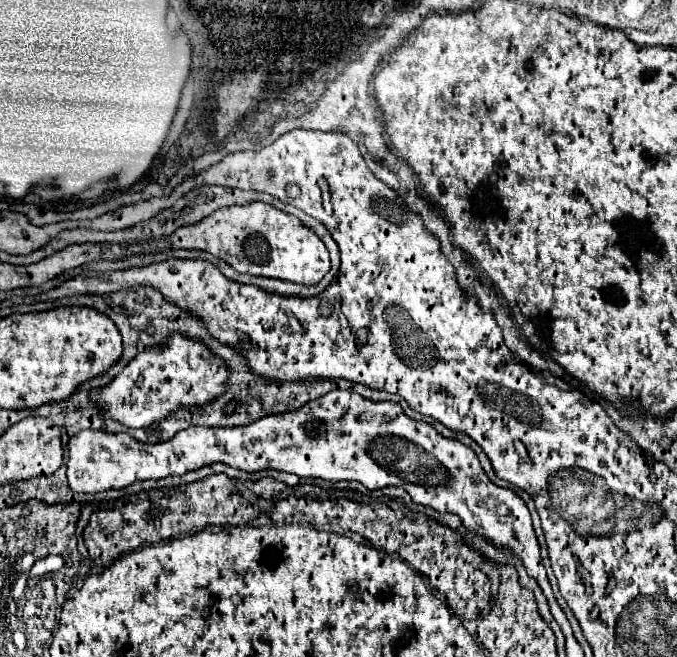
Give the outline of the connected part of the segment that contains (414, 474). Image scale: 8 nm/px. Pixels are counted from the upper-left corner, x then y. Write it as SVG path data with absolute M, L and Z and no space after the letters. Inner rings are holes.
M329 392L297 410L281 412L281 416L263 416L249 426L189 426L187 430L177 432L171 440L157 444L173 444L173 456L189 456L189 462L193 464L195 460L195 466L201 460L201 466L223 462L245 472L279 470L331 482L359 480L371 490L403 486L413 502L431 506L441 514L457 514L471 534L479 534L493 542L497 550L521 558L527 574L537 580L545 594L565 640L575 640L571 624L553 598L547 582L527 504L513 490L493 484L481 468L475 452L467 452L467 446L455 438L443 438L429 422L409 418L395 402L393 416L373 416L373 402L357 392ZM365 420L369 420L369 432L361 432Z

